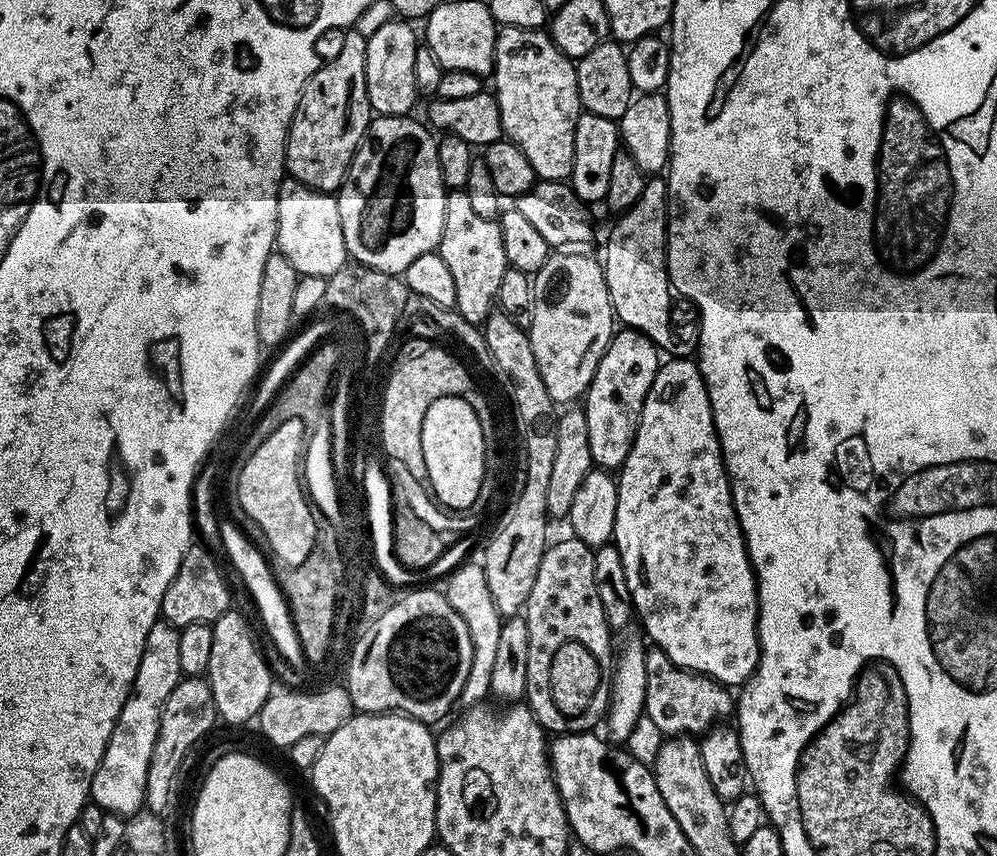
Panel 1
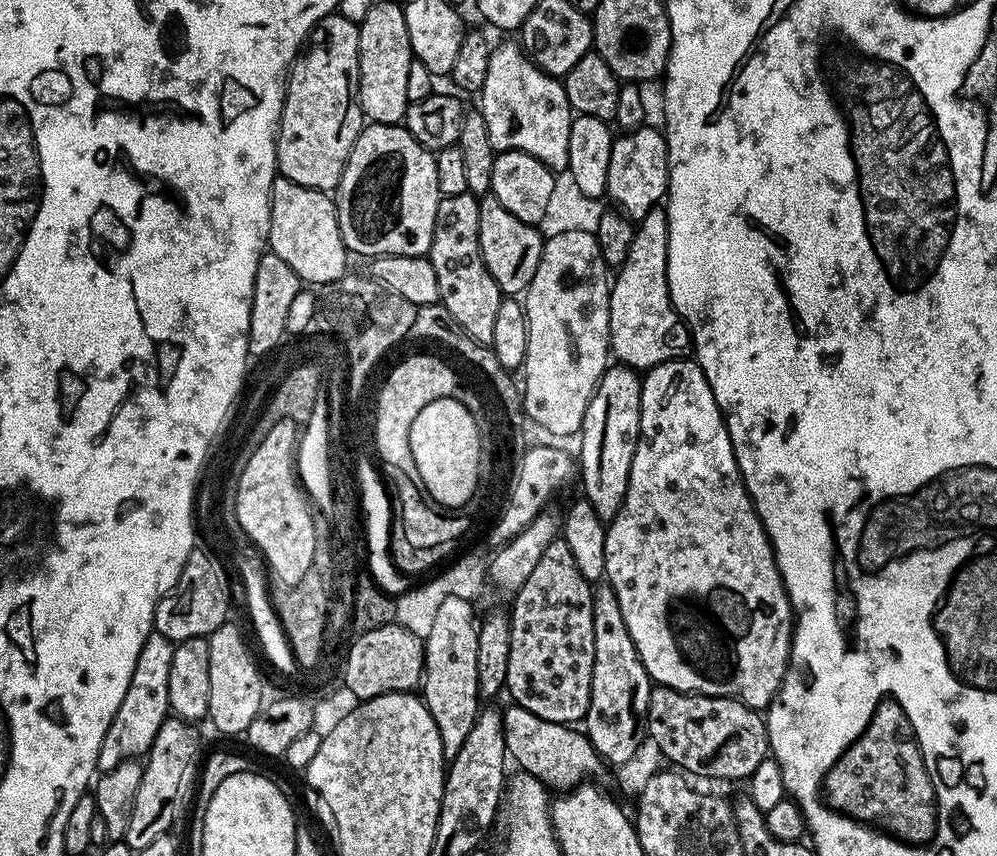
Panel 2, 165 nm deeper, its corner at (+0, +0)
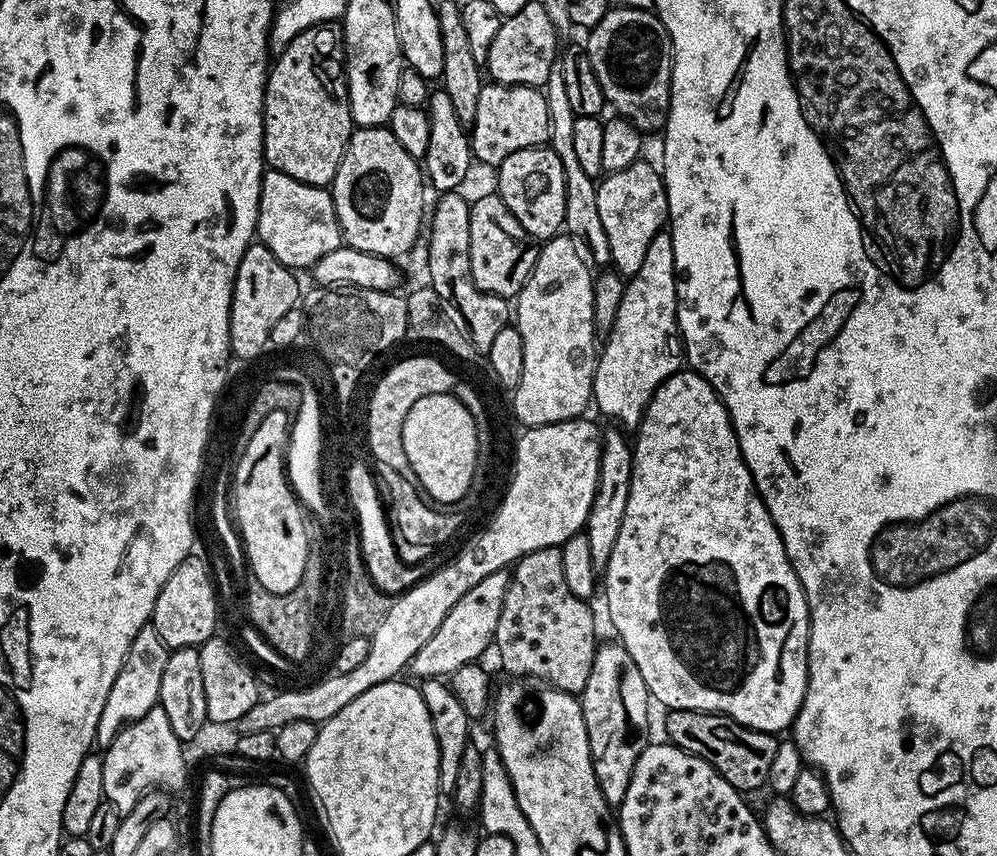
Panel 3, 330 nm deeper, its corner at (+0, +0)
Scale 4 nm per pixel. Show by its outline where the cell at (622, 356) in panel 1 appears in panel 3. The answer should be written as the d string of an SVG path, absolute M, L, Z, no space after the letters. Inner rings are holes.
M605 431L602 436L600 449L600 469L596 483L596 496L588 511L588 522L584 528L584 535L590 542L591 564L598 572L602 572L609 562L613 552L613 544L617 541L618 530L622 526L622 518L626 514L626 502L632 485L633 449L624 441L625 433Z

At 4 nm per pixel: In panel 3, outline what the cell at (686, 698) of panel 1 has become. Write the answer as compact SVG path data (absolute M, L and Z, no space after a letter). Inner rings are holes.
M678 712L667 713L668 721L664 728L668 731L667 739L684 752L702 758L711 768L716 769L730 782L730 786L739 788L741 793L749 794L755 788L764 788L768 783L770 765L774 763L774 750L778 740L773 733L756 732L742 726L729 716L714 712Z

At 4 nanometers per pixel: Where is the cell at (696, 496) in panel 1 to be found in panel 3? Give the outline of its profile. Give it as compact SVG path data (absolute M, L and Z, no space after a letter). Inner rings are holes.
M681 370L664 381L653 394L640 422L638 435L640 437L636 444L634 440L632 485L626 502L626 514L622 518L622 526L618 530L609 562L602 571L602 585L609 598L610 615L619 643L623 644L630 658L634 658L634 666L638 666L642 682L646 682L649 697L655 703L657 700L658 703L665 704L665 709L678 712L714 712L729 716L756 732L787 733L796 723L796 715L800 712L808 685L808 600L804 596L798 574L786 554L776 523L772 521L772 516L752 481L752 471L748 469L748 464L740 453L740 443L736 440L736 431L732 429L728 410L712 385L699 372Z

